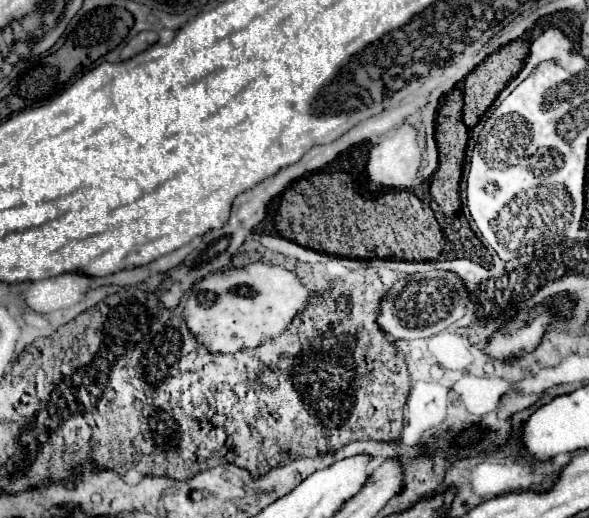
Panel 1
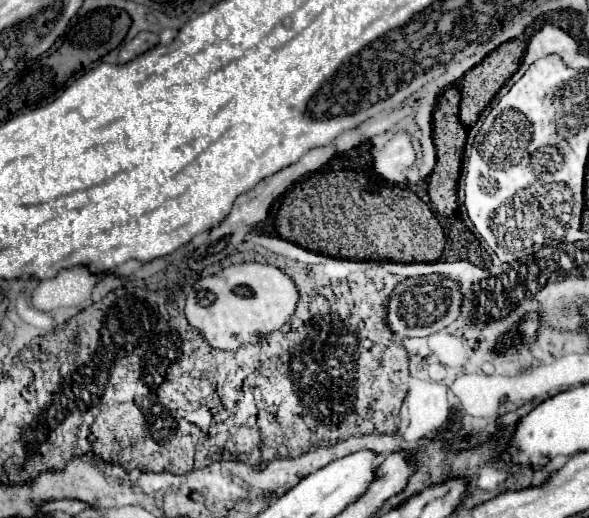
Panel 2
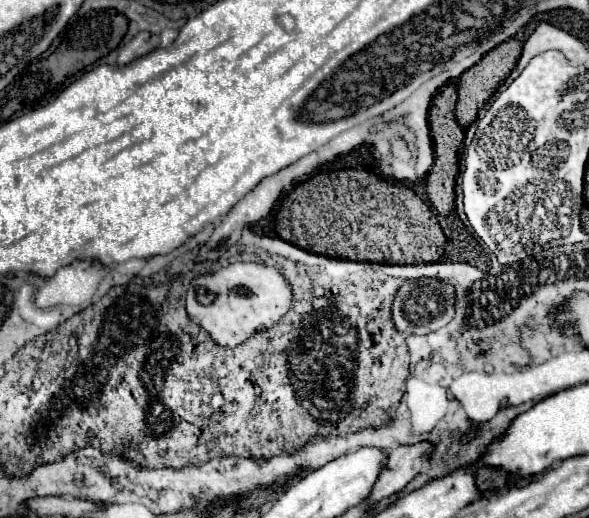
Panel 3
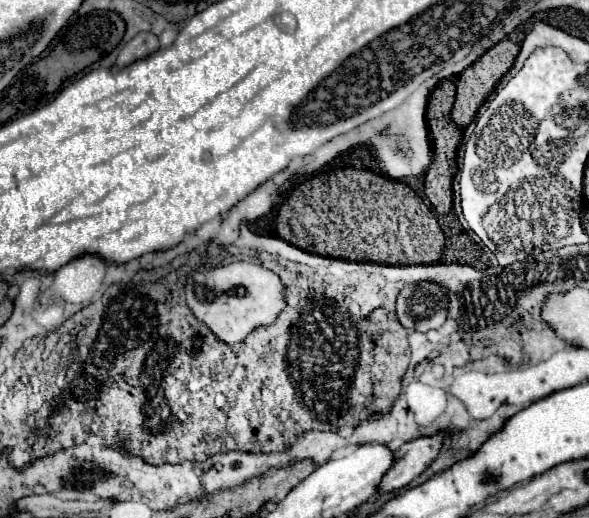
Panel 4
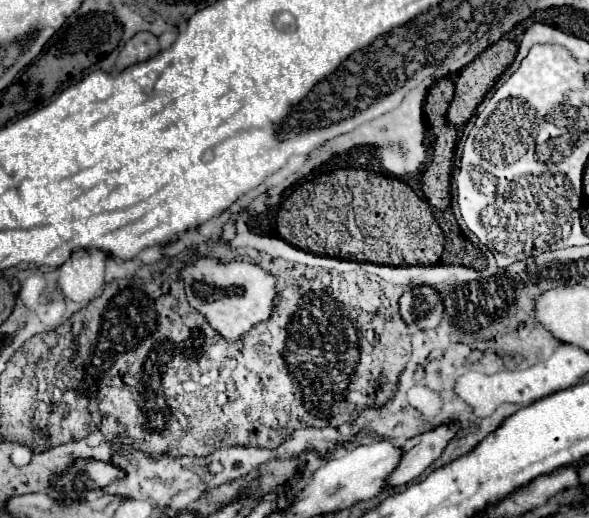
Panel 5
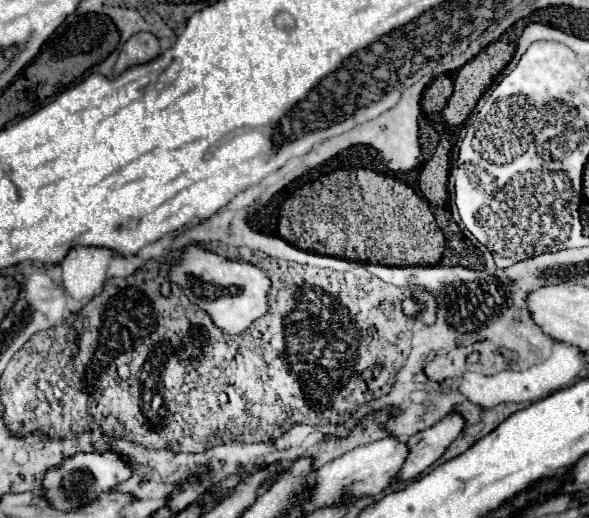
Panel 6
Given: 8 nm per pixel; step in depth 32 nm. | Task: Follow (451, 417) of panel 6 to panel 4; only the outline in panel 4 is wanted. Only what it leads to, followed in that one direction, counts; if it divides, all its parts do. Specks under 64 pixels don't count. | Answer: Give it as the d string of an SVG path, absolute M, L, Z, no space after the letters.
M444 434L432 436L432 438L418 438L412 442L402 442L402 444L390 444L390 452L394 456L392 468L382 476L376 496L396 492L404 488L408 482L412 482L422 470L438 456L440 446L442 446Z

